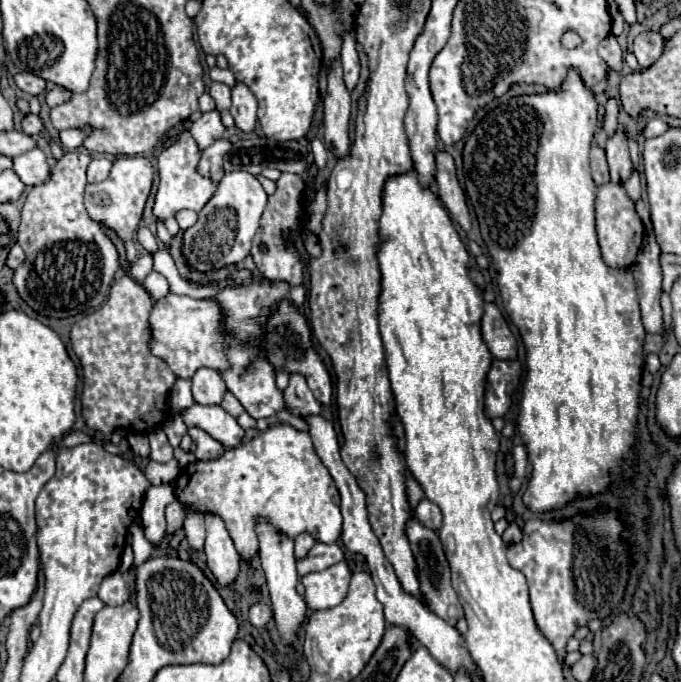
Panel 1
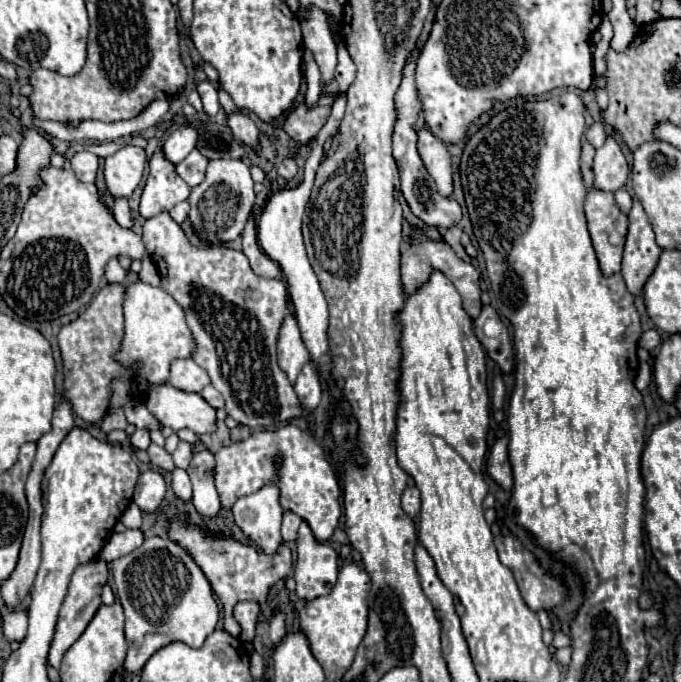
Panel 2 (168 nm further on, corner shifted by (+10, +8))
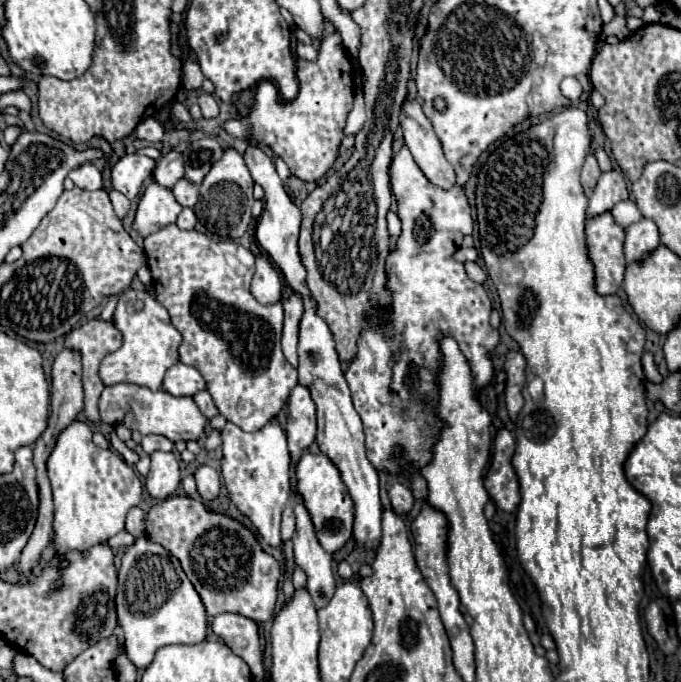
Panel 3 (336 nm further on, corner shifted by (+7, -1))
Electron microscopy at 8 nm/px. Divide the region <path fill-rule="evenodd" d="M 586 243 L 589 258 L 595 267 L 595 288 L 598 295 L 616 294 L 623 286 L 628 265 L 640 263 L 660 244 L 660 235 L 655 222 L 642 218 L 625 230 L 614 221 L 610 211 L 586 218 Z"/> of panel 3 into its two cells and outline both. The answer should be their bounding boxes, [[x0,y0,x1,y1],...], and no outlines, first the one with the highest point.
[[586,211,628,295],[624,218,660,265]]

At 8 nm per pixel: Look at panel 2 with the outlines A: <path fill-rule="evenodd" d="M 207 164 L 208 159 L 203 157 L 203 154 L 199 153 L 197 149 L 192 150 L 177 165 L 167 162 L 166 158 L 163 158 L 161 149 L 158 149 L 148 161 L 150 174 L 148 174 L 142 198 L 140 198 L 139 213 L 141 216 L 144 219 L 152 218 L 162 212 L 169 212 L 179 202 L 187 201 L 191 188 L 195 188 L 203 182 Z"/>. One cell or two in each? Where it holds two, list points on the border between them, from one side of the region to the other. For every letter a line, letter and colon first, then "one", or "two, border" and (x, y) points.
A: two, border (176, 165), (175, 171), (177, 175), (190, 189)

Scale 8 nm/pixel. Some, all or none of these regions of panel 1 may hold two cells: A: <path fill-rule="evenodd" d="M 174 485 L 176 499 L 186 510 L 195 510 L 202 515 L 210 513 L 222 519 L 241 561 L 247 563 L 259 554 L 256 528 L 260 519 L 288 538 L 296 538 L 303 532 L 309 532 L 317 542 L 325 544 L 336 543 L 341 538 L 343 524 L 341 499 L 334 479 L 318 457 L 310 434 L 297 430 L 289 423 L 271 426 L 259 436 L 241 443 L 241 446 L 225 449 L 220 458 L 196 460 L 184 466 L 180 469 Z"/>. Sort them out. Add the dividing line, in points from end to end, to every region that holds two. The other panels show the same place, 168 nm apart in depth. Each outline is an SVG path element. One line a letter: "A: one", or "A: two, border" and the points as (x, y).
A: one

